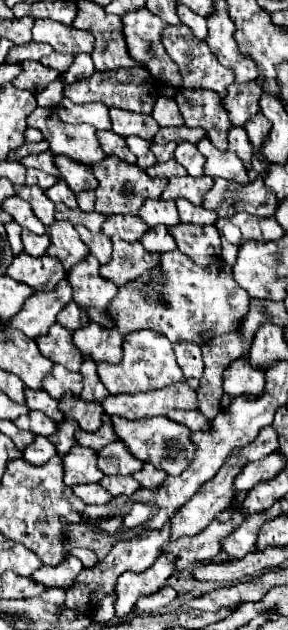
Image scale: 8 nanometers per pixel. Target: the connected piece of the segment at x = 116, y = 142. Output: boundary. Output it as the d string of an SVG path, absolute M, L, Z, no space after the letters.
M98 131L98 141L100 141L100 147L106 155L116 155L120 157L122 161L130 163L130 165L136 165L136 157L134 153L126 147L126 139L116 135L114 131Z

